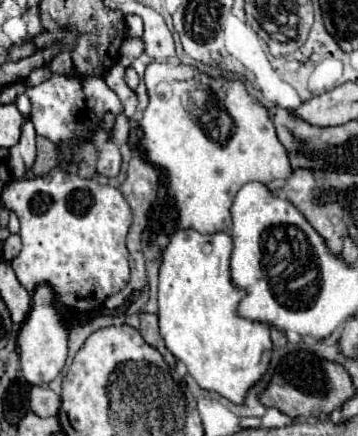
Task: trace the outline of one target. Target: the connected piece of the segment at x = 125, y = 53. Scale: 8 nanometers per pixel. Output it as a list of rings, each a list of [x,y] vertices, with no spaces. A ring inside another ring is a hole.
[[[127,38],[119,50],[119,62],[133,62],[143,52],[143,40],[141,38]]]

